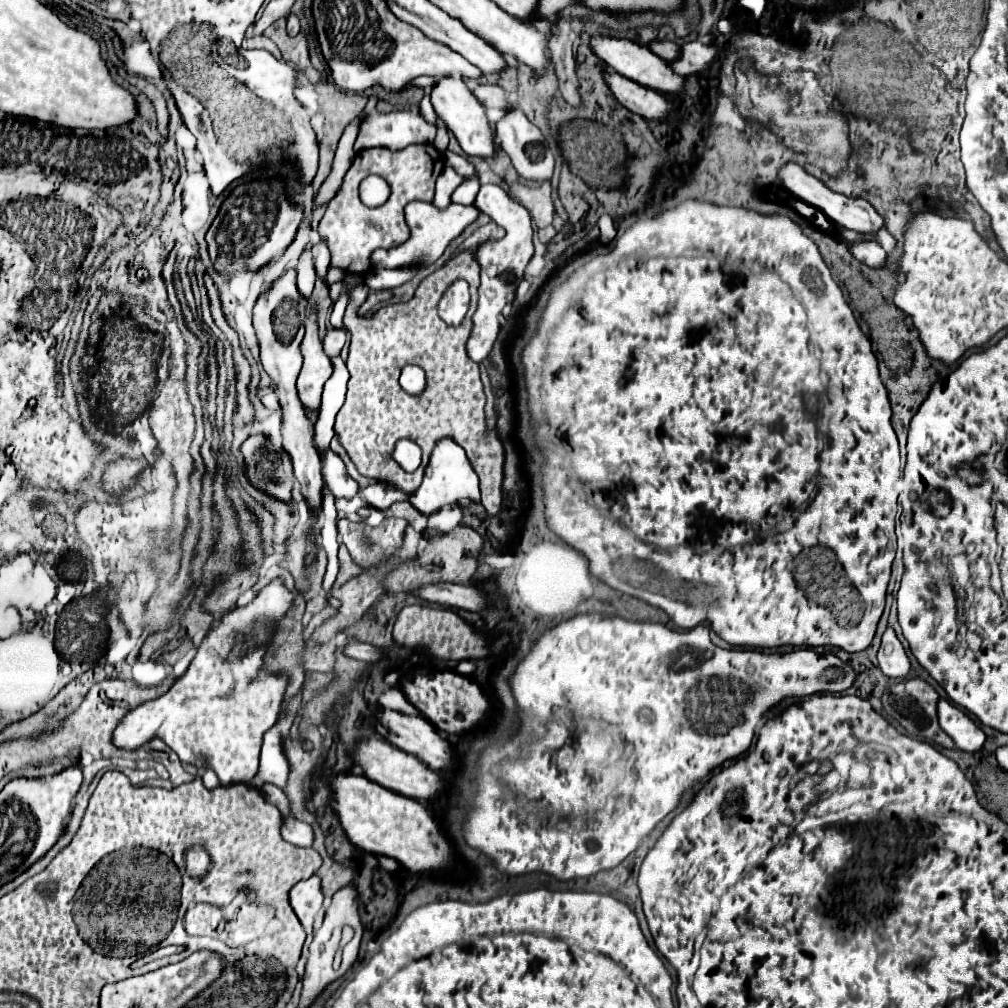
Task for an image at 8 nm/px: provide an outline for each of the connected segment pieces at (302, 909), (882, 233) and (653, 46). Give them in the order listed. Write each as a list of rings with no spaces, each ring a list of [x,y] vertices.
[[[311,876],[307,880],[297,882],[293,890],[289,890],[289,904],[293,906],[293,912],[297,912],[299,922],[307,932],[311,932],[315,916],[321,910],[323,894],[321,894],[321,880],[317,876]]]
[[[881,228],[881,230],[875,234],[875,240],[879,242],[881,248],[885,248],[885,252],[891,252],[891,250],[895,248],[895,238],[893,238],[885,228]]]
[[[653,40],[649,42],[649,50],[663,60],[677,60],[679,56],[679,44],[671,40]]]

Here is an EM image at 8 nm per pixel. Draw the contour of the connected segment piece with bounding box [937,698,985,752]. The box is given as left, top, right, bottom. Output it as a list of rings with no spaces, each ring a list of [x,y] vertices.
[[[939,698],[937,702],[937,718],[941,730],[953,738],[959,750],[977,752],[983,748],[985,734],[981,732],[981,728],[963,710],[953,706],[945,698]]]

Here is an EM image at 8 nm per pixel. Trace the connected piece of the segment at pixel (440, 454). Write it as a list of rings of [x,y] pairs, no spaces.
[[[441,438],[433,452],[431,452],[431,460],[425,468],[425,476],[423,482],[419,486],[417,492],[413,492],[409,496],[409,502],[421,512],[421,514],[433,514],[437,510],[441,510],[443,506],[455,504],[457,500],[471,500],[471,502],[479,502],[481,500],[481,492],[479,492],[479,478],[477,474],[471,470],[471,464],[465,456],[465,450],[453,442],[451,438]]]

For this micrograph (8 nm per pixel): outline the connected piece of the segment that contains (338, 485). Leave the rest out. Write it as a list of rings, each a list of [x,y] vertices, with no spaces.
[[[331,448],[321,452],[321,462],[323,462],[323,480],[335,496],[351,498],[357,494],[357,482],[347,474],[343,460]]]

